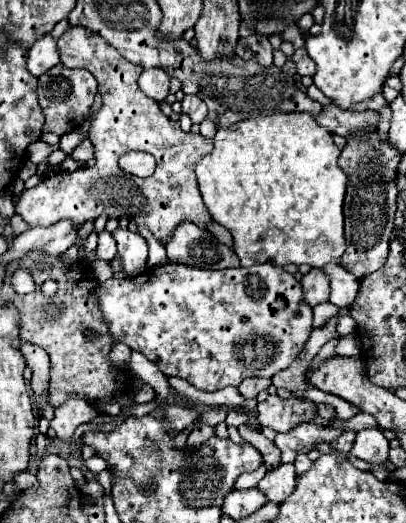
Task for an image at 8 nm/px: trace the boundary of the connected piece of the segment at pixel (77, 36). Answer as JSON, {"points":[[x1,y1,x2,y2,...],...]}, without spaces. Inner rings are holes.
{"points":[[70,27,58,39,60,61,66,67,78,67,90,71,98,81,98,93,102,107,92,115,90,141,96,147,96,165,82,167,74,173,56,171,44,177,34,189,24,189,16,201,16,213,30,227,50,227,60,219,70,219,74,225,94,221,100,213,108,217,130,217,136,225,148,225,160,243,166,243,174,227,182,221,190,221,206,229,210,213,198,191,194,165,196,157,212,151,212,141,202,135,184,133,180,123,168,119,154,99,148,99,138,87,140,65,124,59,112,45,92,33,86,27],[128,151,144,151,156,157,156,171,146,177,134,177,118,167,118,159]]}

